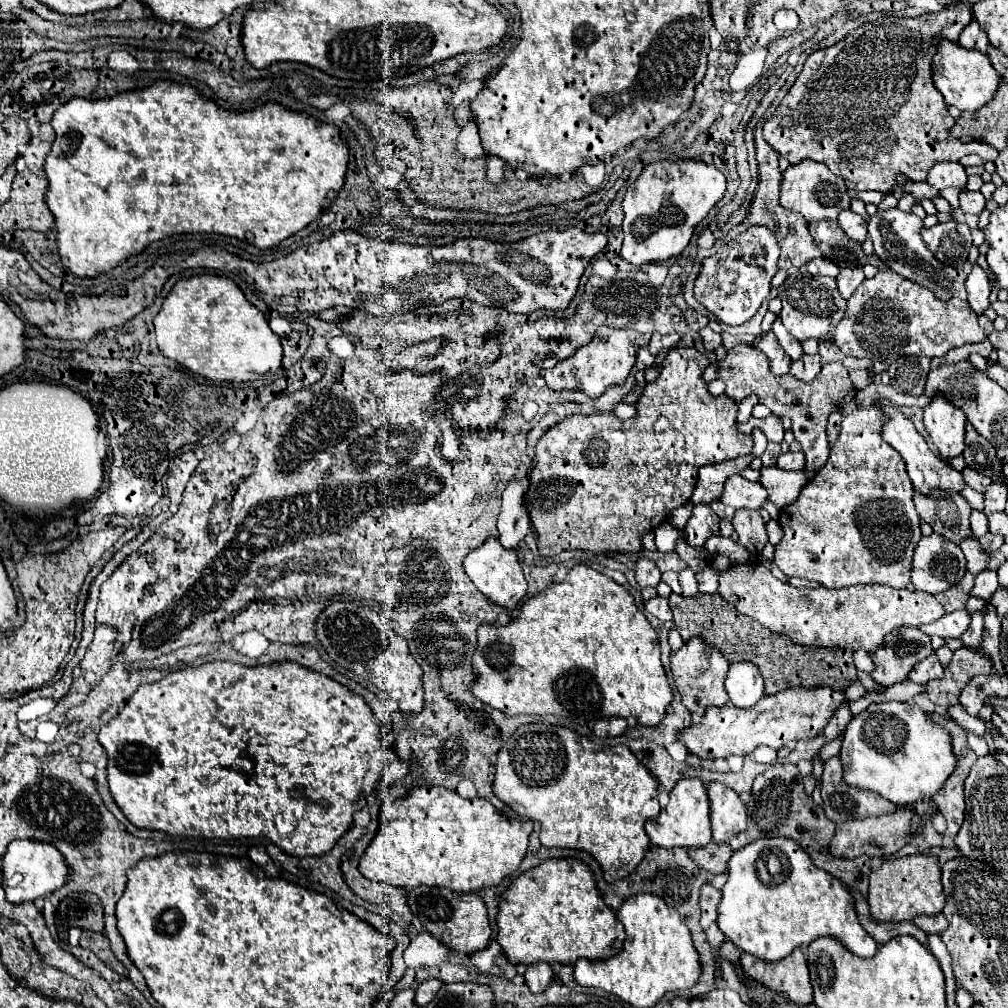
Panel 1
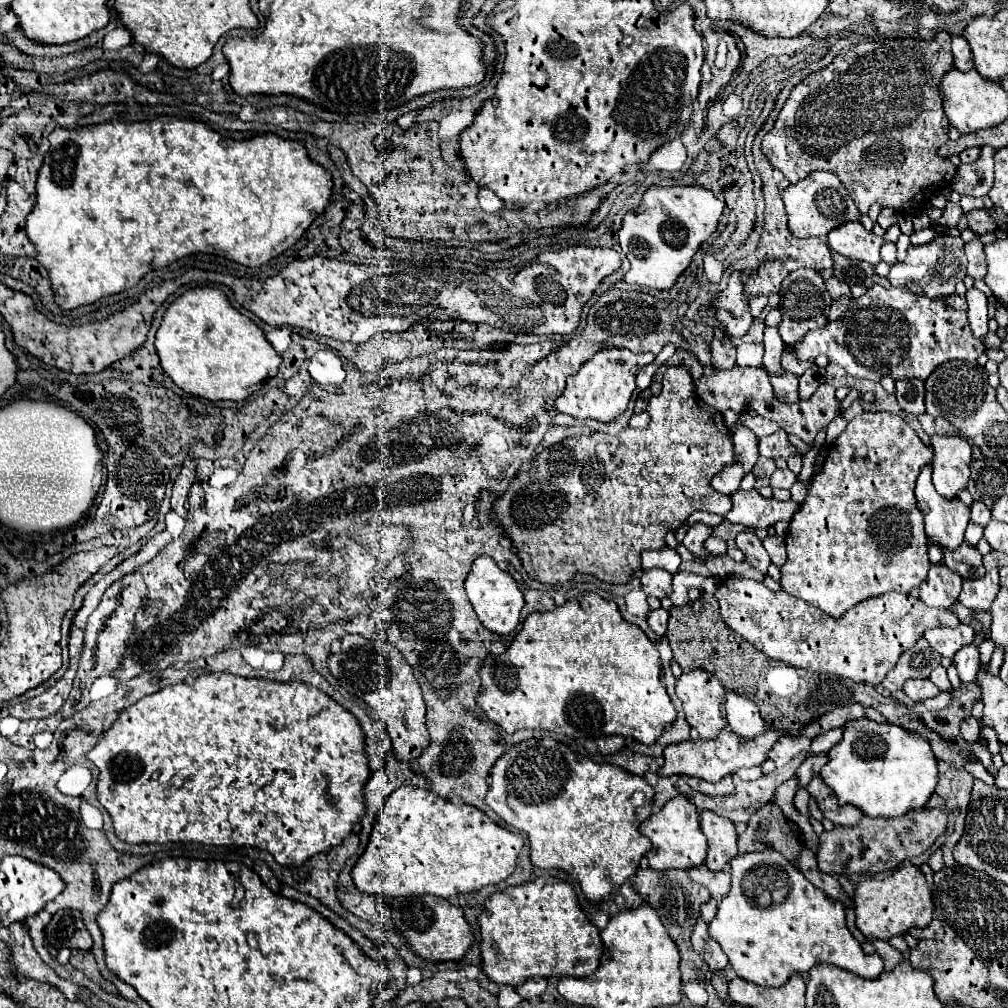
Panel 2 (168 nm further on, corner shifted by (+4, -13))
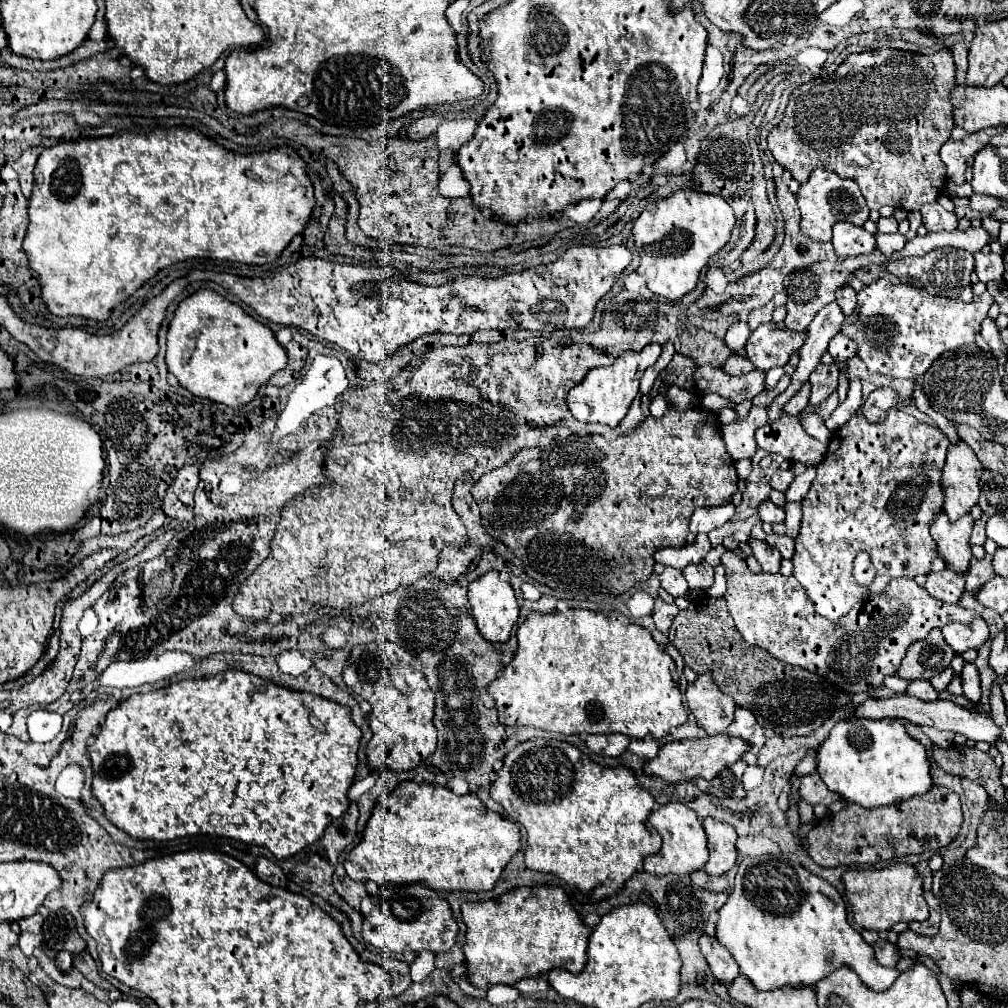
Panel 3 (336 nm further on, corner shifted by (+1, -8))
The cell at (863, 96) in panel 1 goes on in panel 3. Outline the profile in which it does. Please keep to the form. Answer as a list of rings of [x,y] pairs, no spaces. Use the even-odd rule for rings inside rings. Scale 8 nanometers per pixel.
[[[868,49],[850,55],[836,69],[834,79],[814,79],[790,95],[782,123],[768,135],[768,149],[798,183],[806,183],[814,169],[826,167],[840,177],[856,181],[870,209],[884,205],[906,211],[920,209],[924,203],[934,203],[948,181],[940,147],[950,139],[954,127],[950,101],[950,91],[956,85],[954,75],[956,69],[948,49],[930,57],[898,49]]]

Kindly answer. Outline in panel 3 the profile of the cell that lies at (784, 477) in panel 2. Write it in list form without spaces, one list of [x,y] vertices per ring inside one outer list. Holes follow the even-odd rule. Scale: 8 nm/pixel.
[[[778,469],[778,471],[770,477],[770,487],[772,487],[772,489],[778,489],[778,491],[786,491],[792,481],[794,481],[794,473],[792,473],[792,471],[782,471],[782,469]]]

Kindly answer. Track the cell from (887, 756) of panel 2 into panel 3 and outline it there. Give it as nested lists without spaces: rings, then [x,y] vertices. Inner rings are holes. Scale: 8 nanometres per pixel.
[[[900,719],[838,721],[816,751],[816,765],[830,791],[870,809],[924,795],[932,787],[926,749],[906,733]]]

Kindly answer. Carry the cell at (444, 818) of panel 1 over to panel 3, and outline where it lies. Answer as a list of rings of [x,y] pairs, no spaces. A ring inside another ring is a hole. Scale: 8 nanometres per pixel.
[[[402,781],[392,793],[377,798],[362,841],[346,857],[346,875],[354,881],[374,881],[378,886],[420,883],[434,891],[490,891],[512,855],[520,849],[516,823],[488,811],[484,803],[468,793],[456,795],[442,785]]]

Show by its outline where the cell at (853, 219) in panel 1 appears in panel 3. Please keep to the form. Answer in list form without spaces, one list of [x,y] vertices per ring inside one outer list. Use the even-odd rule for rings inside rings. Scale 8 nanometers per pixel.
[[[844,221],[834,225],[832,245],[834,245],[838,259],[864,255],[864,253],[870,253],[876,249],[876,241],[874,241],[872,233],[868,233],[864,227],[856,227],[856,225],[844,223]]]

